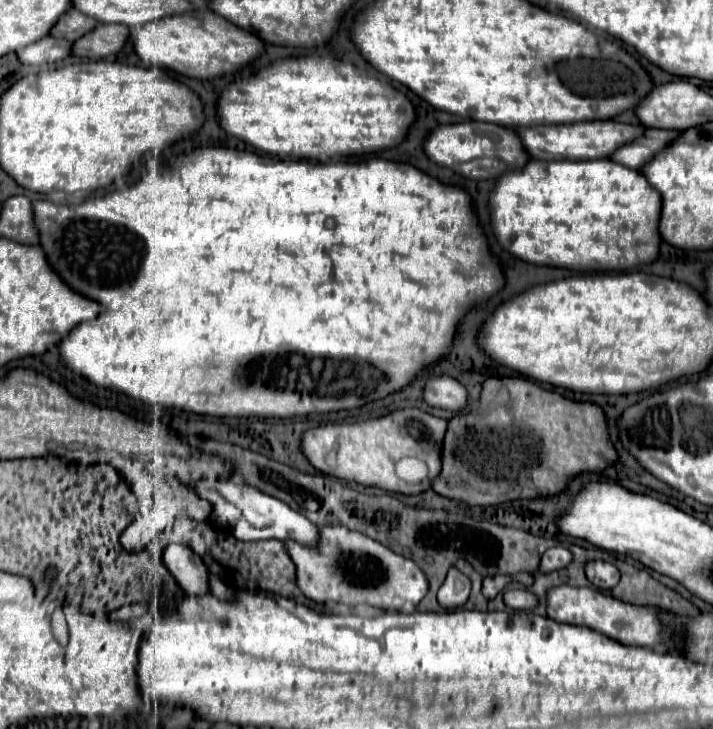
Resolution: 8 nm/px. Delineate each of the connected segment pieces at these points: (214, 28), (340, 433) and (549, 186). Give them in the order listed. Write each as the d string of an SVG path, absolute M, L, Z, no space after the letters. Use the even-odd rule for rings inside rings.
M188 11L162 17L138 29L132 29L130 35L134 53L142 59L144 65L166 67L170 71L196 79L210 79L236 71L258 57L264 47L258 37L212 11Z
M408 407L360 423L330 423L308 429L300 439L300 451L318 471L326 475L410 495L430 489L430 479L424 483L406 483L398 479L394 473L396 461L402 457L418 457L430 465L430 477L436 477L436 473L440 473L440 441L444 439L444 429L446 419Z
M530 159L524 167L502 173L496 179L496 185L492 187L488 195L488 207L490 207L490 227L502 249L510 251L512 255L536 263L536 265L550 265L550 267L566 267L566 269L578 269L578 271L622 271L640 263L650 263L658 255L660 245L660 233L656 231L656 221L660 219L660 197L656 197L656 189L648 189L648 181L640 177L634 169L612 165L608 159L592 159L592 161L538 161Z

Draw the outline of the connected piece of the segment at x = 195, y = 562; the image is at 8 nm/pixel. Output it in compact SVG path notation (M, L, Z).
M170 543L164 549L164 565L186 593L204 593L208 589L208 569L202 559L184 543Z

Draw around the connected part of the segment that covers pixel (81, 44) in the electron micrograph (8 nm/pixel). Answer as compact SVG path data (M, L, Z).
M100 23L80 39L72 43L72 55L74 57L88 57L98 59L106 57L110 53L116 53L124 47L124 41L128 37L130 29L124 25L106 25Z

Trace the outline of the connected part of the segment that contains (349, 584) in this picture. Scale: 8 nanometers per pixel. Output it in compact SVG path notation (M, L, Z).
M320 525L316 545L302 545L298 541L288 539L284 541L284 547L296 565L296 587L316 603L338 601L352 607L366 603L384 611L402 611L406 605L418 605L426 597L426 573L412 559L392 553L388 547L374 541L372 537L352 531L344 525Z

